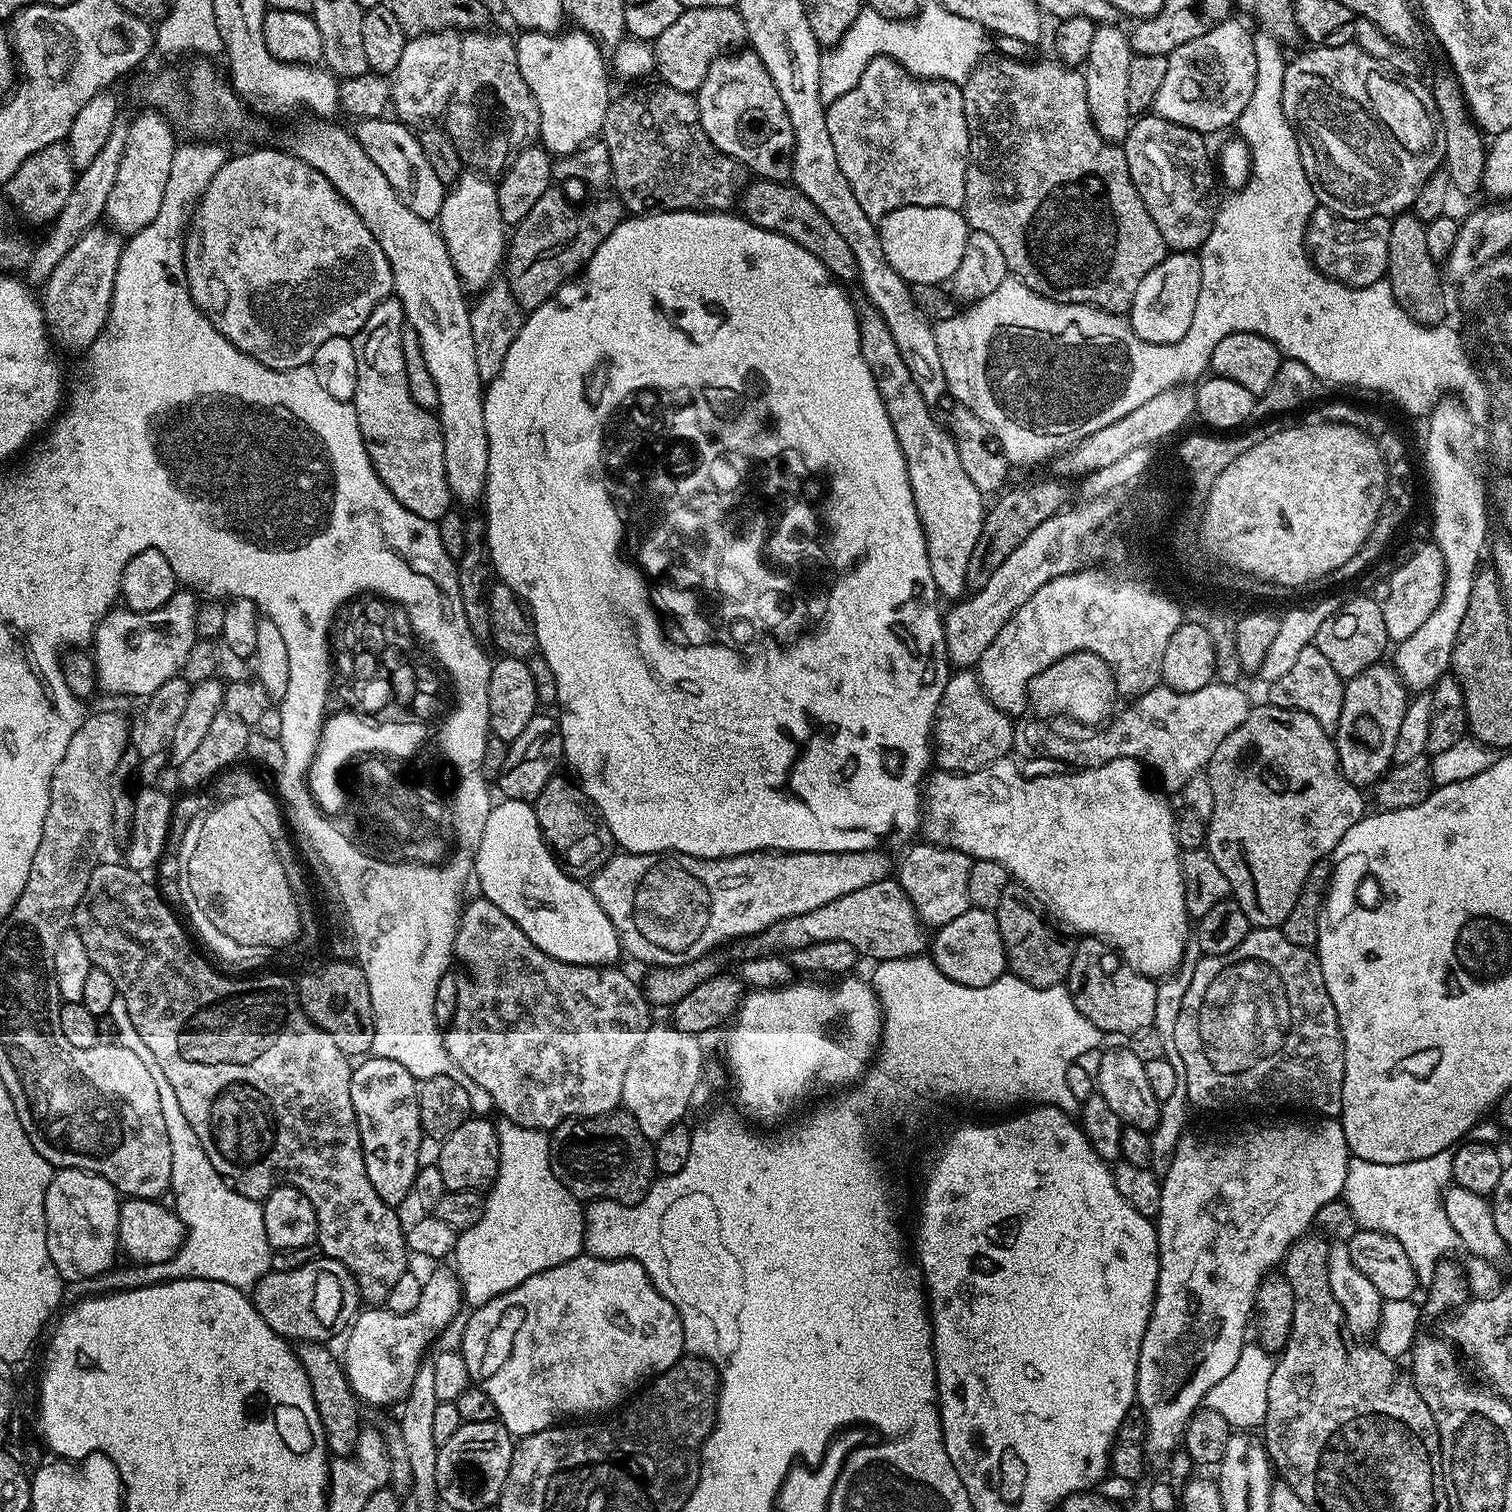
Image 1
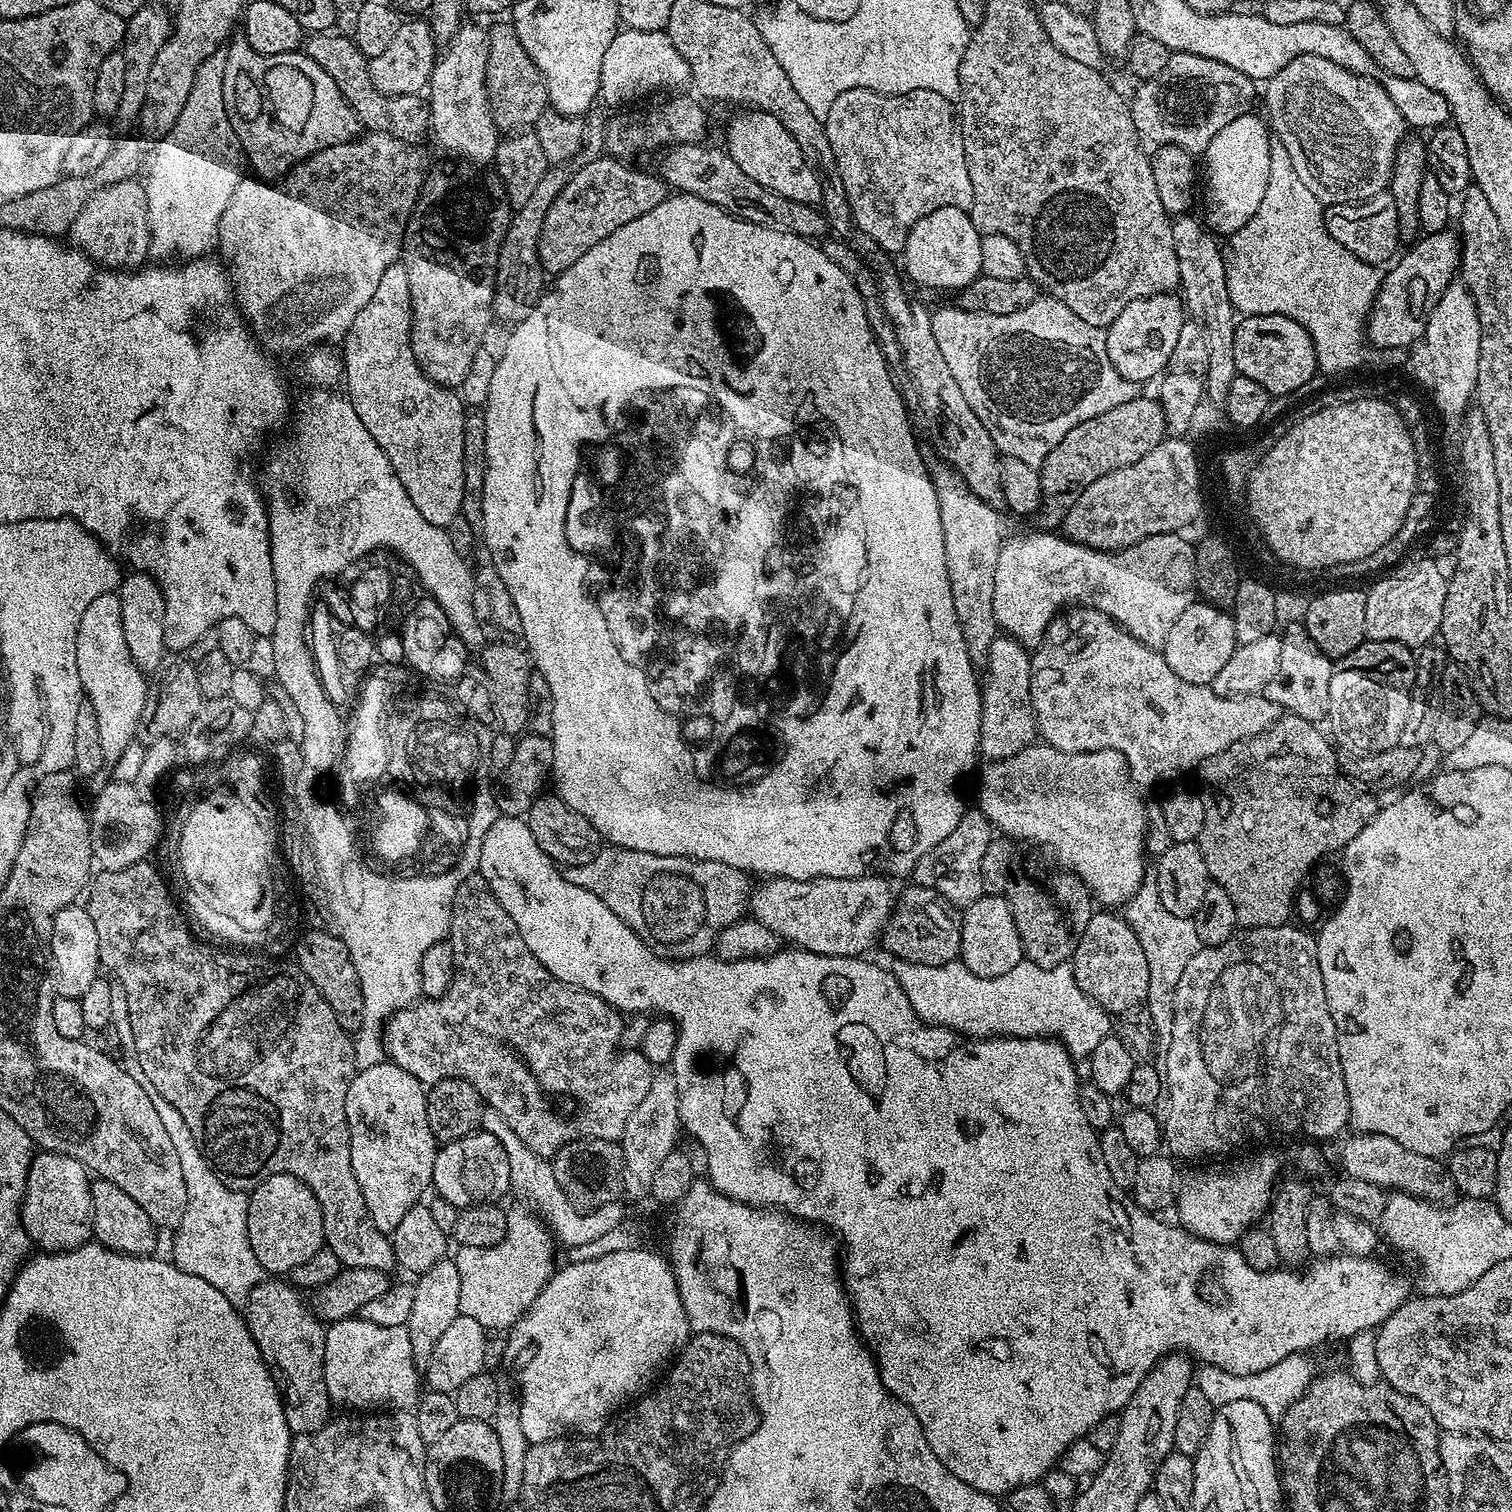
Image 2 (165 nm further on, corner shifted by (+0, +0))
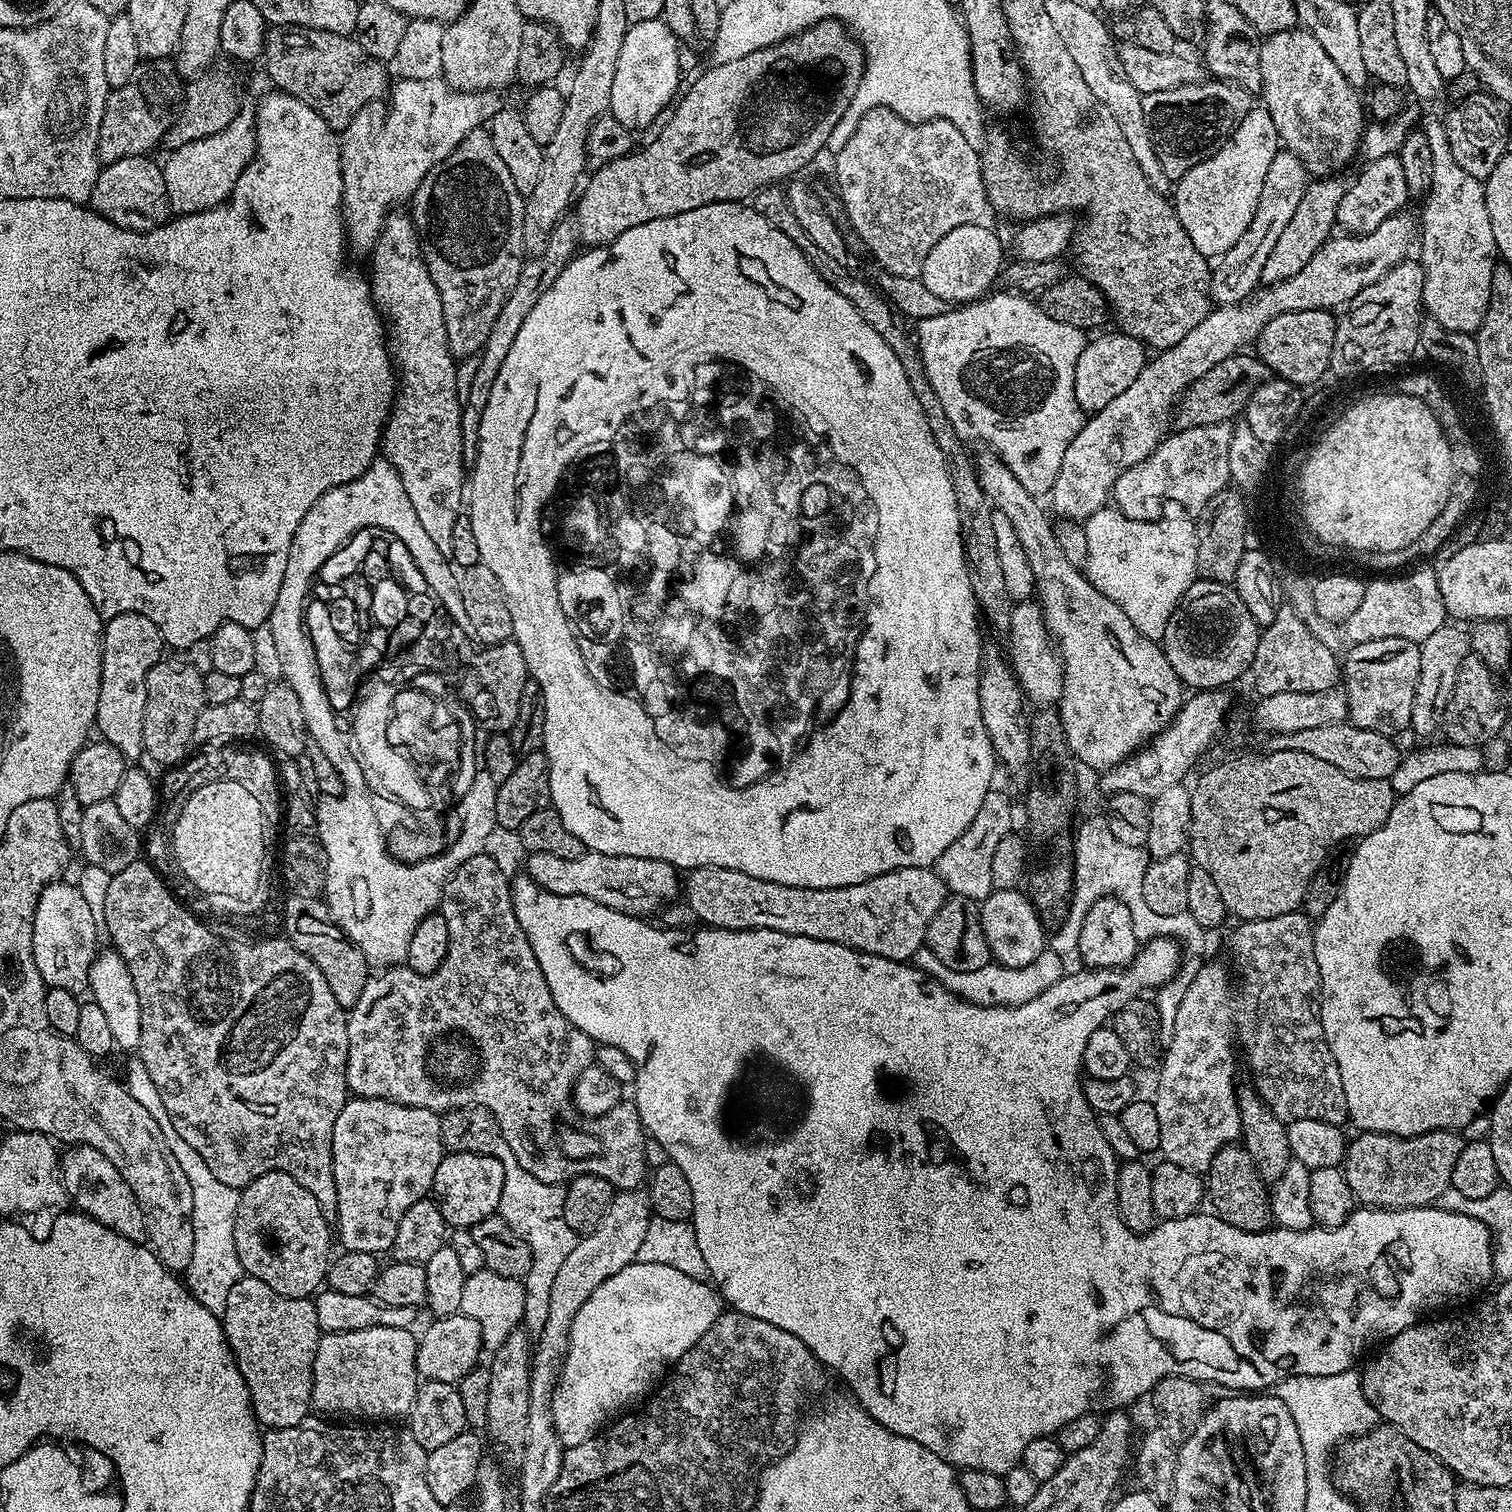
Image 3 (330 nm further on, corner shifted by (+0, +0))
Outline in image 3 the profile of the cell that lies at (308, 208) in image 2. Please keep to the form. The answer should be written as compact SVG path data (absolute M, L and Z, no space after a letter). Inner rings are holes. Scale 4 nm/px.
M435 76L434 78L410 78L409 80L397 79L391 85L390 95L387 97L387 100L389 99L388 104L392 108L387 108L383 99L378 99L372 104L364 104L362 110L358 110L354 122L350 122L350 126L343 129L342 139L340 140L340 177L344 183L342 189L342 215L344 217L346 240L350 245L351 251L353 248L356 252L371 253L389 212L393 211L397 206L403 205L400 204L403 200L404 203L411 201L412 195L418 190L418 186L422 186L422 178L426 178L426 174L430 174L430 170L438 162L445 160L458 146L458 142L462 142L462 138L466 138L466 134L470 134L470 130L487 125L491 121L492 116L502 107L500 96L501 93L496 90L491 92L459 92L457 88L451 88L447 80L440 76Z

